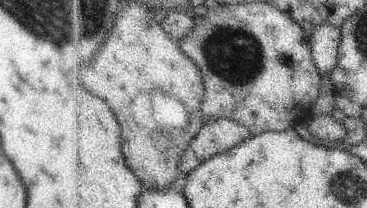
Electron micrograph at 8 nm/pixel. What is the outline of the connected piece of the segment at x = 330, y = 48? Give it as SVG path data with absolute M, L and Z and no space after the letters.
M322 24L314 30L314 55L324 78L326 74L333 74L339 64L340 48L344 39L342 30L342 27L334 24Z

